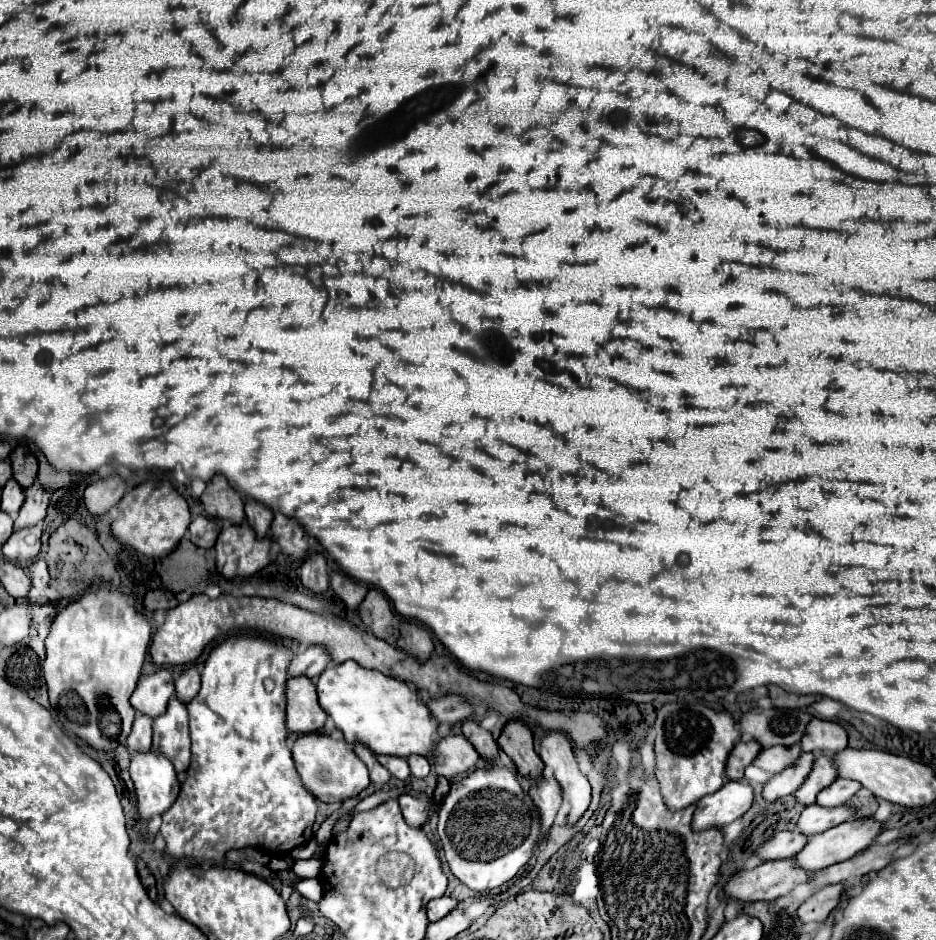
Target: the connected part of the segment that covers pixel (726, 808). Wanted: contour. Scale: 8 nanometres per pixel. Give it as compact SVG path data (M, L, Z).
M728 780L714 794L704 796L694 812L692 828L722 828L740 818L752 806L752 786L746 780Z

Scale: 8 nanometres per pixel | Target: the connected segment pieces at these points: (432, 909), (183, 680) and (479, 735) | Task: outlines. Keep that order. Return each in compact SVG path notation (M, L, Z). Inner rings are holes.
M442 896L442 898L434 898L428 902L426 910L428 910L428 920L430 922L436 922L440 918L444 918L448 912L452 912L456 908L456 900L450 898L450 896Z
M190 666L176 680L176 696L182 702L190 702L198 694L198 690L200 690L200 672L196 666Z
M464 720L462 722L462 734L474 744L480 756L484 758L496 758L498 756L498 744L494 742L492 734L484 730L476 720Z

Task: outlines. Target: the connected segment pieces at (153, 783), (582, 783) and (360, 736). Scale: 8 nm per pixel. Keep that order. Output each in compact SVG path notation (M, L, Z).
M134 752L130 776L136 786L138 812L144 820L166 812L166 808L178 798L180 782L174 764L160 752Z
M546 732L540 740L540 758L568 794L572 806L568 820L576 822L590 804L590 784L574 760L570 738L564 732Z
M346 660L342 664L330 664L318 678L316 690L320 706L334 720L336 728L342 730L346 742L364 742L374 754L404 758L410 754L434 754L440 722L404 680L366 670L354 660Z

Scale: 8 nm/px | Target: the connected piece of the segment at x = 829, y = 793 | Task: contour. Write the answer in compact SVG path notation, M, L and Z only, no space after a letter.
M836 778L828 788L824 788L818 794L816 804L820 806L842 806L846 804L858 790L862 788L862 784L858 784L856 780L846 780L846 778Z

